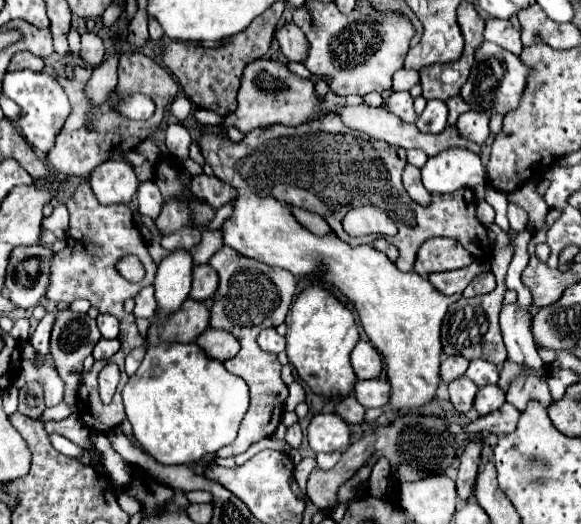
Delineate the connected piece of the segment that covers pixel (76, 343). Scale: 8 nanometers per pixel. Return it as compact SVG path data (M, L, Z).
M62 310L62 314L58 314L58 322L54 322L54 330L52 330L52 342L50 342L50 354L54 358L56 370L62 376L64 384L66 384L66 394L64 394L64 402L68 402L70 406L76 404L76 388L80 384L80 374L82 374L82 362L86 356L92 354L94 344L100 340L100 330L96 328L96 320L92 320L88 314L74 314L68 310Z

